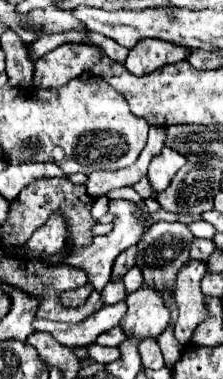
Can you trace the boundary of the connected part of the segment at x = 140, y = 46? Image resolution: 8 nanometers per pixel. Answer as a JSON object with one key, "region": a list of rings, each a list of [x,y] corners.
{"region":[[[140,40],[126,58],[126,68],[134,76],[144,76],[154,72],[158,66],[180,62],[184,60],[192,50],[180,48],[178,44],[168,44],[166,40]]]}

